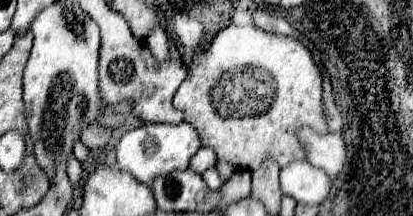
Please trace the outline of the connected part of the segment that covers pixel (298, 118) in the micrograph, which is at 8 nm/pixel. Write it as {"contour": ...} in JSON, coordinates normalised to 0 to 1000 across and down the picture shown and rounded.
{"contour":[[[554,116],[521,162],[492,245],[482,245],[467,310],[458,319],[453,366],[429,412],[419,486],[443,514],[448,569],[462,569],[477,597],[487,671],[521,699],[525,745],[559,755],[574,782],[617,792],[642,736],[661,736],[685,782],[705,745],[738,736],[738,690],[719,644],[719,606],[729,588],[792,616],[777,384],[777,329],[758,282],[753,236],[729,190],[646,153],[617,116]]]}

